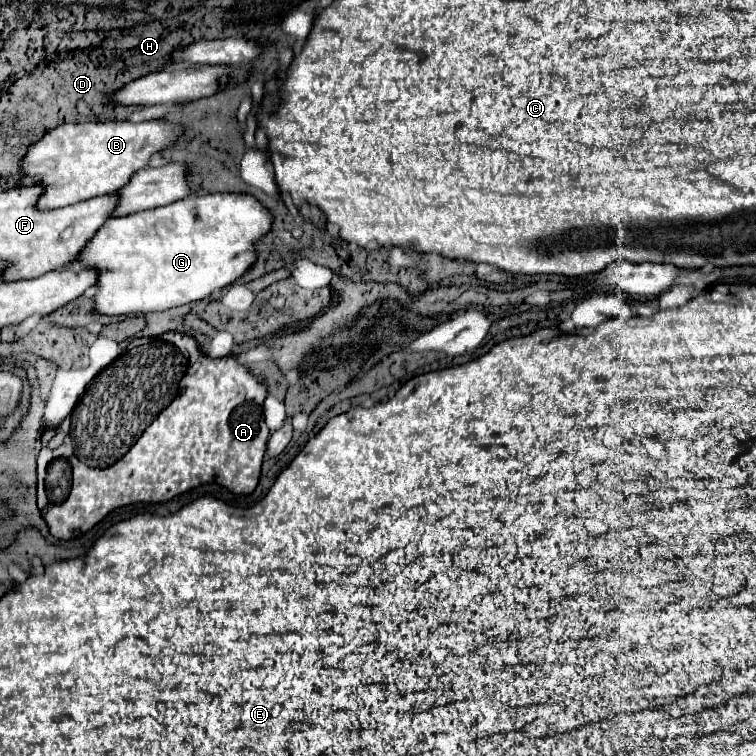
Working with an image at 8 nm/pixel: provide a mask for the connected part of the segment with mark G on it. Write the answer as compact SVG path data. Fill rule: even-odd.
M208 193L190 195L182 201L132 213L126 217L114 217L106 221L106 227L90 241L90 247L76 259L80 267L98 267L100 277L96 283L94 303L96 311L104 315L130 315L166 311L170 307L188 305L210 297L214 291L232 285L240 279L258 257L256 243L272 231L274 215L252 195L246 193Z

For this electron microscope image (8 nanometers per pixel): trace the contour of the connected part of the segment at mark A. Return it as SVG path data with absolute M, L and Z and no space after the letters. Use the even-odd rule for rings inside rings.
M170 331L160 337L130 339L126 353L96 375L78 407L74 407L70 417L58 427L58 431L70 431L76 461L72 491L62 505L50 505L46 491L38 491L38 507L46 505L44 521L52 535L68 541L90 531L114 509L134 503L152 503L152 499L154 503L166 503L198 485L216 483L234 495L250 495L254 485L258 485L262 457L270 437L262 417L264 399L266 387L258 383L244 365L234 357L206 357L188 335ZM120 437L138 437L134 445L124 451L122 459L118 459L118 453L122 453Z

